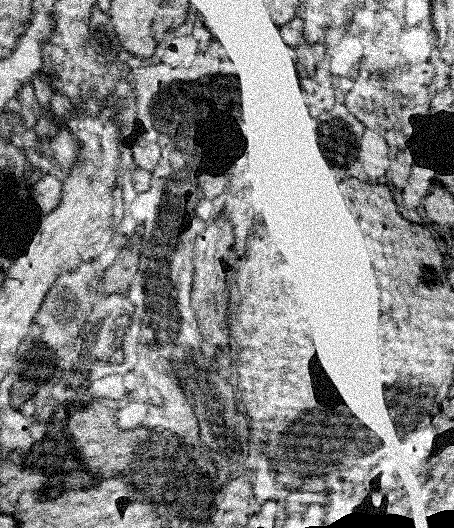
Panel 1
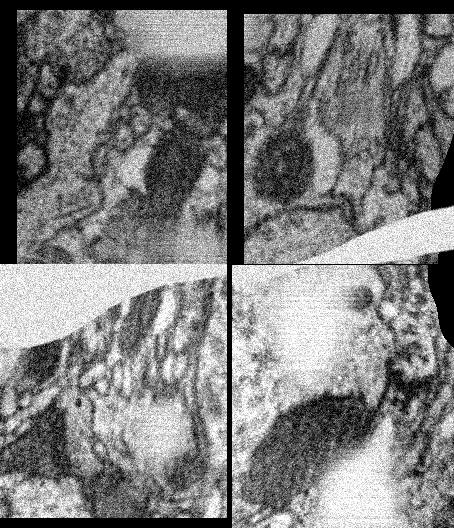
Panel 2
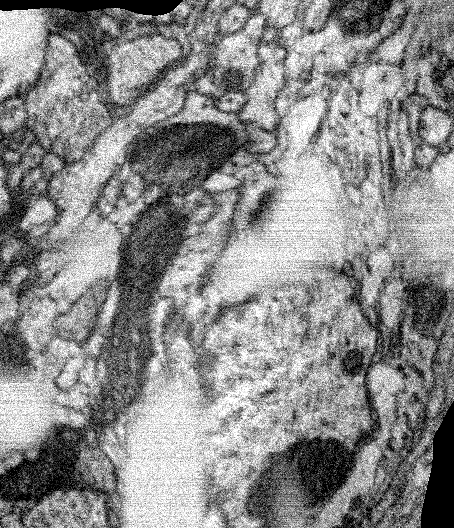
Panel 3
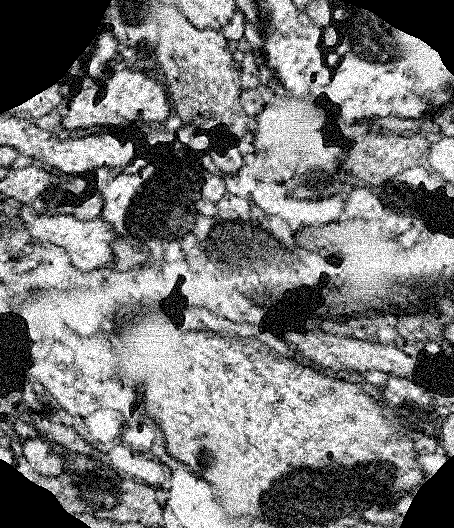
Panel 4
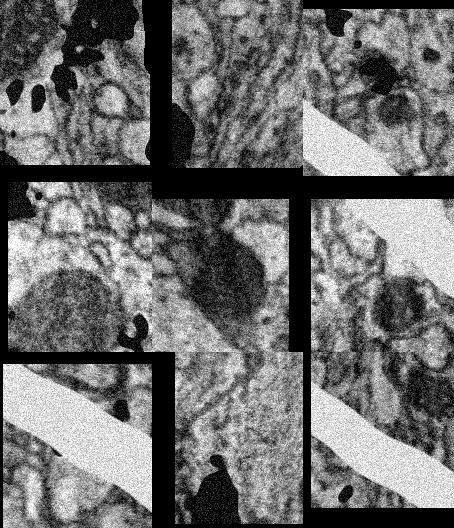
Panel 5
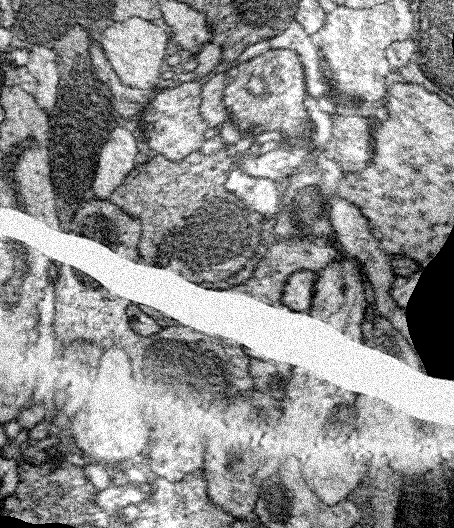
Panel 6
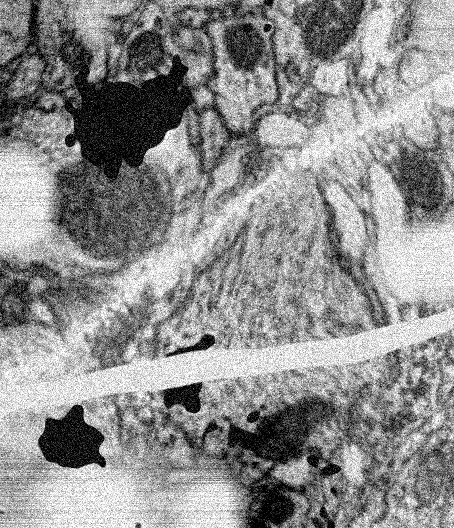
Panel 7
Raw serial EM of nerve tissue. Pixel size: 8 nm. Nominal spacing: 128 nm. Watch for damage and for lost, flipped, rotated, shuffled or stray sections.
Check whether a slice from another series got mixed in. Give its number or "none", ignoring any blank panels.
6

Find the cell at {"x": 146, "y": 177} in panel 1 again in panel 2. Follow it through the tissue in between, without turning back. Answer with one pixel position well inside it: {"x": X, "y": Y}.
{"x": 124, "y": 138}

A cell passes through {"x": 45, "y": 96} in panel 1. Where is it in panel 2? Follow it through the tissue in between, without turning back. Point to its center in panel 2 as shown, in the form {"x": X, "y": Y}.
{"x": 81, "y": 121}

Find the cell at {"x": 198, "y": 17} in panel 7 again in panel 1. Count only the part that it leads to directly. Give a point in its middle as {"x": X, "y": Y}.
{"x": 291, "y": 36}

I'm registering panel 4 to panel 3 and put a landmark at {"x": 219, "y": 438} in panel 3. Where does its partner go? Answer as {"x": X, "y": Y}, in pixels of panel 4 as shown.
{"x": 335, "y": 400}

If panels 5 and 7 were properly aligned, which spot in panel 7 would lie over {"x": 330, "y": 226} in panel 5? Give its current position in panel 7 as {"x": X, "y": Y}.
{"x": 207, "y": 76}

